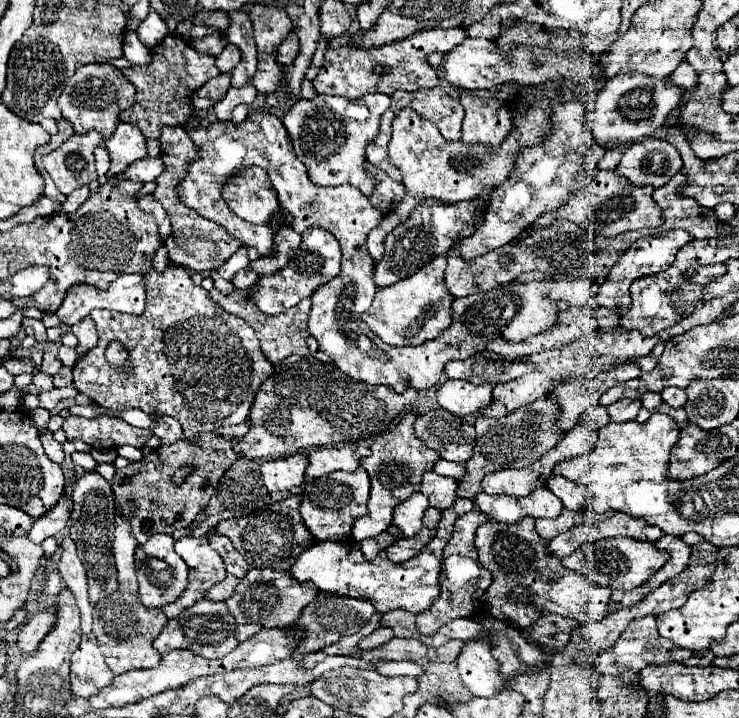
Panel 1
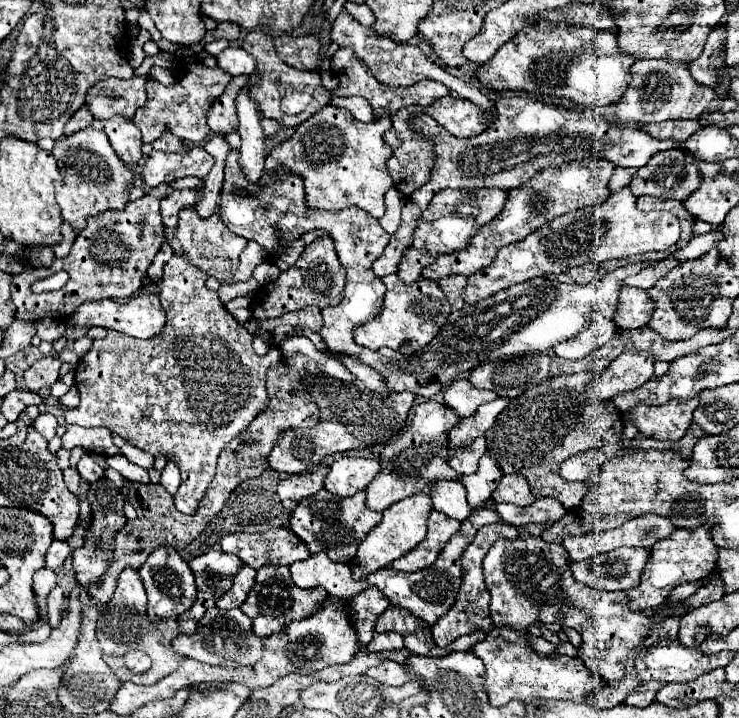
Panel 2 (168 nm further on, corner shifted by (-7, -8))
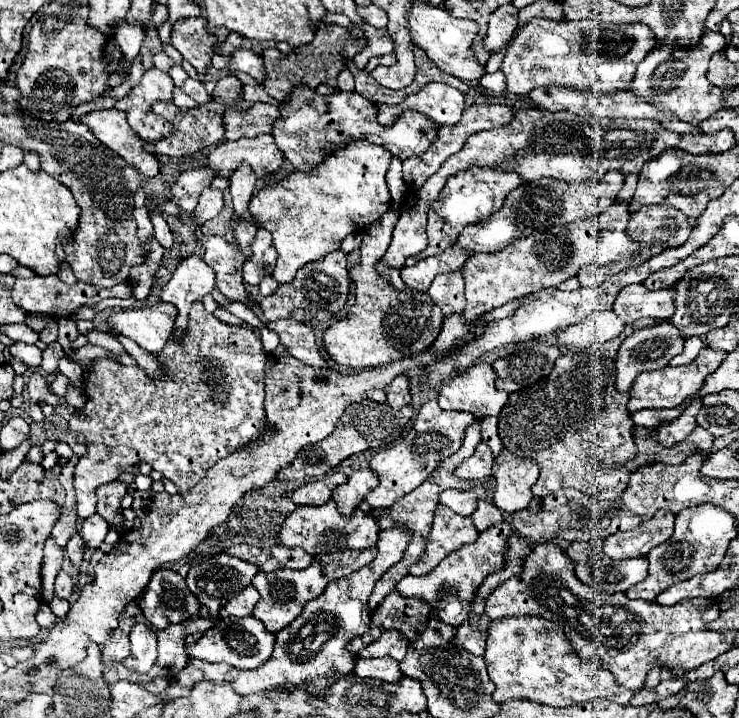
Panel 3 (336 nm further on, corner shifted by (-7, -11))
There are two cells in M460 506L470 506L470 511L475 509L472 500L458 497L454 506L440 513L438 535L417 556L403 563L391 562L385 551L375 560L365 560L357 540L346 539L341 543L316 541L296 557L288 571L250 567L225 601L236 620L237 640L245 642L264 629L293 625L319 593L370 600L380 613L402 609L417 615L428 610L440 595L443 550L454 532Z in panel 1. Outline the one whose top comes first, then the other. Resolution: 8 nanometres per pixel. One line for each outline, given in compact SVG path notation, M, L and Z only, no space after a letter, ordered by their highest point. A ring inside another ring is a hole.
M458 497L454 506L440 513L438 535L417 556L406 562L391 562L385 551L375 560L365 560L357 540L354 539L346 539L341 543L316 541L316 544L296 557L287 572L298 582L313 582L319 593L370 600L380 613L402 609L415 615L421 614L435 605L440 595L443 550L454 532L455 522L460 516L460 506L470 506L470 511L475 509L472 500Z
M250 567L236 586L235 592L225 602L236 620L235 636L241 643L264 629L293 625L303 614L304 608L318 595L319 590L313 582L298 582L287 571Z

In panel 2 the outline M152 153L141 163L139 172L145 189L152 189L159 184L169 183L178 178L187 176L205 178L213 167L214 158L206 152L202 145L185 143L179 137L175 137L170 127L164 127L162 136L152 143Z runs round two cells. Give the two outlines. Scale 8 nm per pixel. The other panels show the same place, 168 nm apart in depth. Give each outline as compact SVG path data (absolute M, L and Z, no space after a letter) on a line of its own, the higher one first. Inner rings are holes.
M164 127L162 136L152 143L153 149L167 153L186 153L191 148L191 144L185 143L179 137L175 137L170 127Z
M191 144L186 153L167 153L153 149L141 163L139 172L145 189L169 183L187 176L205 178L213 167L214 158L202 145Z

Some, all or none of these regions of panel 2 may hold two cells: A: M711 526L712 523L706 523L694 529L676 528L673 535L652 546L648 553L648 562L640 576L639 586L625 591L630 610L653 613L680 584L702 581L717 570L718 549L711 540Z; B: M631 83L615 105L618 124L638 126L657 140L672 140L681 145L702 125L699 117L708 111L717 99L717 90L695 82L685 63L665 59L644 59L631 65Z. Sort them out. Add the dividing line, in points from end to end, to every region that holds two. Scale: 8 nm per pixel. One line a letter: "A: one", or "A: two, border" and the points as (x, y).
A: one
B: two, border (697, 119), (677, 118), (652, 122), (645, 124), (642, 127), (643, 129)

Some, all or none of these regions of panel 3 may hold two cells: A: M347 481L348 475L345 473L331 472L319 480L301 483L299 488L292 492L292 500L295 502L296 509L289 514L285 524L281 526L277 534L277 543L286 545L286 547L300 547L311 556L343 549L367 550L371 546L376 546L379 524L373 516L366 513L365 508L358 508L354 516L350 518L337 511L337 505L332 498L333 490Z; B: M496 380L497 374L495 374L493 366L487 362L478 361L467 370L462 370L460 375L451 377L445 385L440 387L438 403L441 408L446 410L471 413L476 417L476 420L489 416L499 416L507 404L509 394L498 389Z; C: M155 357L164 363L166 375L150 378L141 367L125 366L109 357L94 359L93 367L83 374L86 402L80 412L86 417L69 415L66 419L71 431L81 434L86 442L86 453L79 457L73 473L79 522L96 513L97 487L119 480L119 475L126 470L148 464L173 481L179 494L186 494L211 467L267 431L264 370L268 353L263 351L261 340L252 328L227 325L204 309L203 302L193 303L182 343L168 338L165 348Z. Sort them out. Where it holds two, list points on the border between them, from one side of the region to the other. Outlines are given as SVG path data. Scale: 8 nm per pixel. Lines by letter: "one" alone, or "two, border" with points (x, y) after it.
A: two, border (332, 498), (316, 506), (296, 506)
B: one
C: one

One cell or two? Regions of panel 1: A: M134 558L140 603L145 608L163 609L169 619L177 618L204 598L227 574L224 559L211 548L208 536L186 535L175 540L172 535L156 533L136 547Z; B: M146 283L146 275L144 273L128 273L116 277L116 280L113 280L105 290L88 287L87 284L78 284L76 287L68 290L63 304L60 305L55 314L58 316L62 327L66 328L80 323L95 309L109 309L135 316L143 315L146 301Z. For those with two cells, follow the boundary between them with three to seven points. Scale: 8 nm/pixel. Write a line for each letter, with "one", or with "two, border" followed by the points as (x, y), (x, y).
A: two, border (175, 540), (174, 551), (188, 568), (187, 584), (179, 598), (167, 603), (163, 608)
B: one

